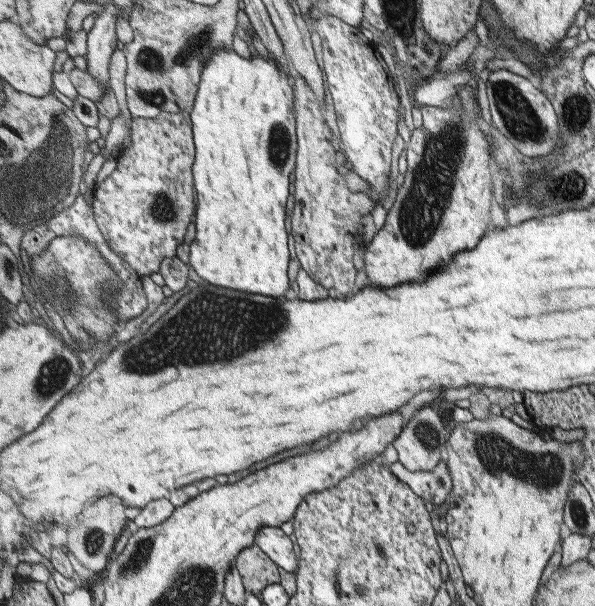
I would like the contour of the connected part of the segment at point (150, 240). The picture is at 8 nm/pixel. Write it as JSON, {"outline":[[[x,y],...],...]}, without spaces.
{"outline":[[[164,110],[157,118],[133,117],[131,128],[131,146],[124,149],[117,159],[117,169],[104,183],[97,183],[93,205],[98,216],[97,222],[111,248],[145,277],[163,270],[163,262],[167,258],[179,258],[179,246],[187,242],[187,232],[191,230],[191,224],[196,223],[196,215],[199,214],[199,191],[194,166],[197,162],[198,146],[192,113],[188,110]]]}

